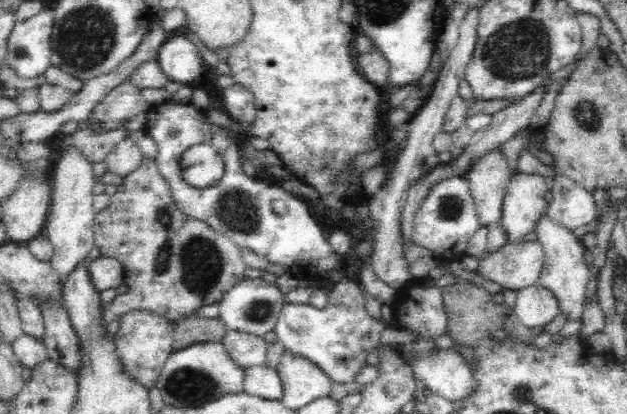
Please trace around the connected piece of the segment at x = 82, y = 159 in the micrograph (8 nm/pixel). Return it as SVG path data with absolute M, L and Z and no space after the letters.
M69 147L61 153L59 161L52 164L51 171L52 180L52 199L47 221L45 221L45 229L47 229L47 237L53 246L55 246L55 254L50 260L51 266L62 276L61 282L67 275L71 275L71 271L77 267L77 263L81 263L88 259L88 254L95 247L94 236L94 219L97 209L93 205L94 187L96 177L93 170L93 163L78 149L77 147Z

